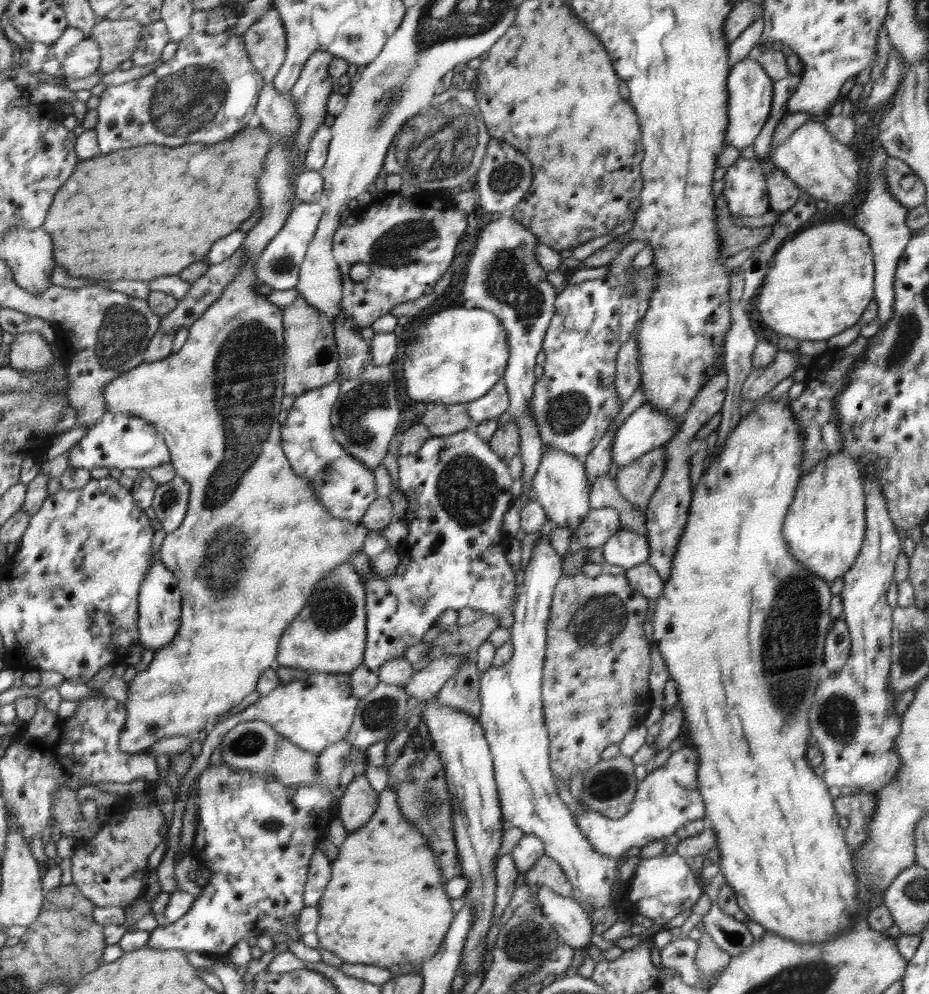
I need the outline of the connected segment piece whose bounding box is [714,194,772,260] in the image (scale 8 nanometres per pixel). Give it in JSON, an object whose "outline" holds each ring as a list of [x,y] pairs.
{"outline":[[[721,194],[716,199],[716,225],[722,241],[722,259],[728,259],[742,250],[752,249],[760,246],[764,239],[772,233],[772,226],[761,228],[736,227],[733,224],[731,214],[728,209],[728,203]]]}

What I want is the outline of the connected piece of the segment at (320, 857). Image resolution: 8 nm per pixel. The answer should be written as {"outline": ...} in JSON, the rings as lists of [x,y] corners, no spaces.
{"outline":[[[316,850],[312,854],[307,872],[307,881],[304,891],[304,908],[314,906],[324,894],[326,885],[331,877],[331,862],[323,850]]]}

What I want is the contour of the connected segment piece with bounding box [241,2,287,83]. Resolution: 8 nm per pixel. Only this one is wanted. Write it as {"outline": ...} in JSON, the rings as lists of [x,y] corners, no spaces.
{"outline":[[[271,2],[267,13],[249,27],[243,34],[245,50],[253,61],[253,66],[264,77],[266,83],[272,83],[285,62],[287,40],[283,22]]]}

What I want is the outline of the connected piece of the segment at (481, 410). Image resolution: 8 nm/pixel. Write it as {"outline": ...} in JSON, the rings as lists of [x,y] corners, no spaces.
{"outline":[[[502,378],[492,390],[486,392],[480,399],[471,400],[467,405],[467,411],[471,418],[469,428],[474,430],[477,424],[483,420],[496,419],[500,414],[504,414],[509,407],[509,394],[505,379]]]}

